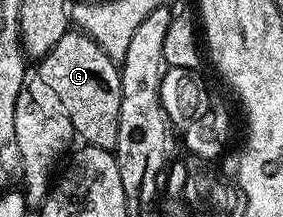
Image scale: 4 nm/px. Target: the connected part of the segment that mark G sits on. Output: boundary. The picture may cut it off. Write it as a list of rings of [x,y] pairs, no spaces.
[[[71,29],[39,61],[39,74],[44,84],[52,88],[59,97],[73,126],[74,136],[82,144],[98,147],[104,151],[113,151],[117,139],[122,135],[121,109],[126,106],[123,84],[123,71],[120,66],[93,38],[84,31]]]

